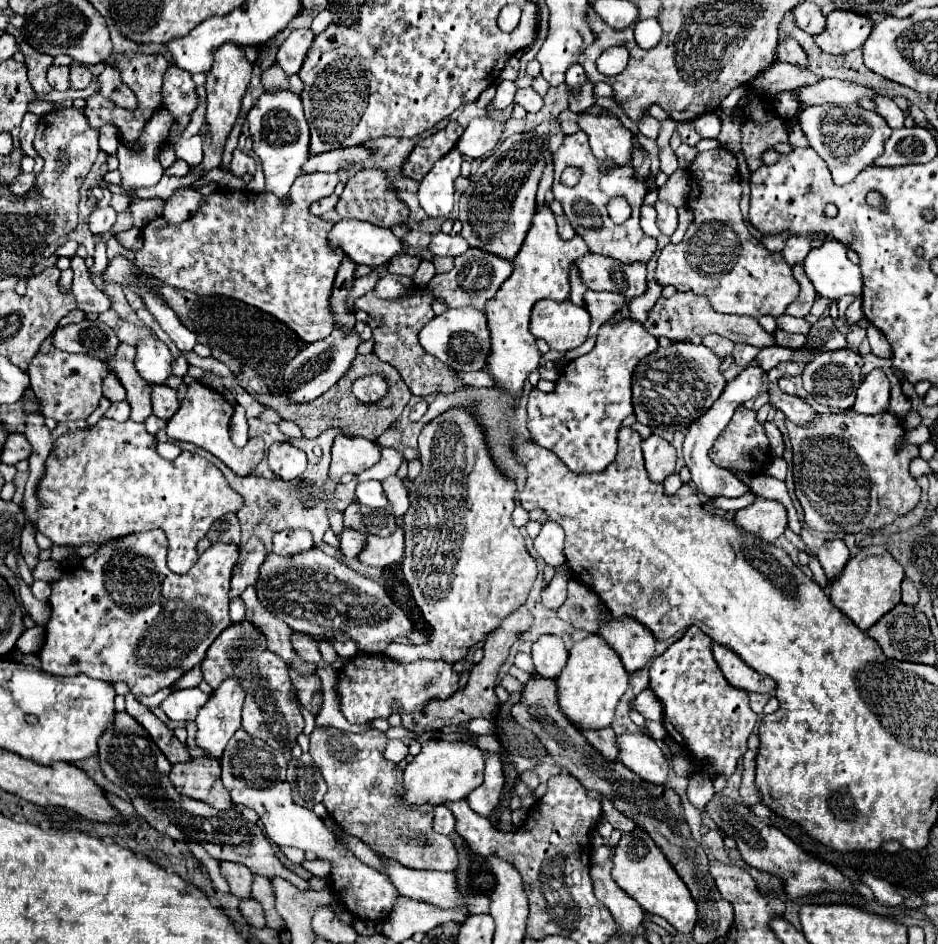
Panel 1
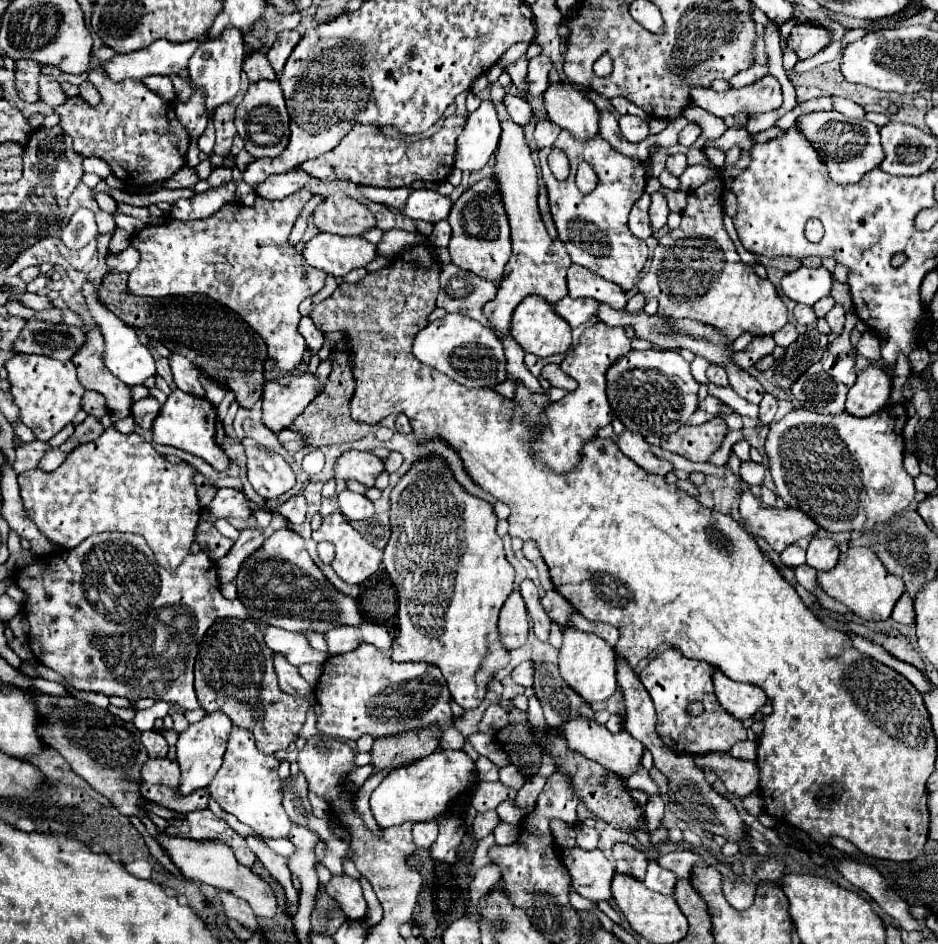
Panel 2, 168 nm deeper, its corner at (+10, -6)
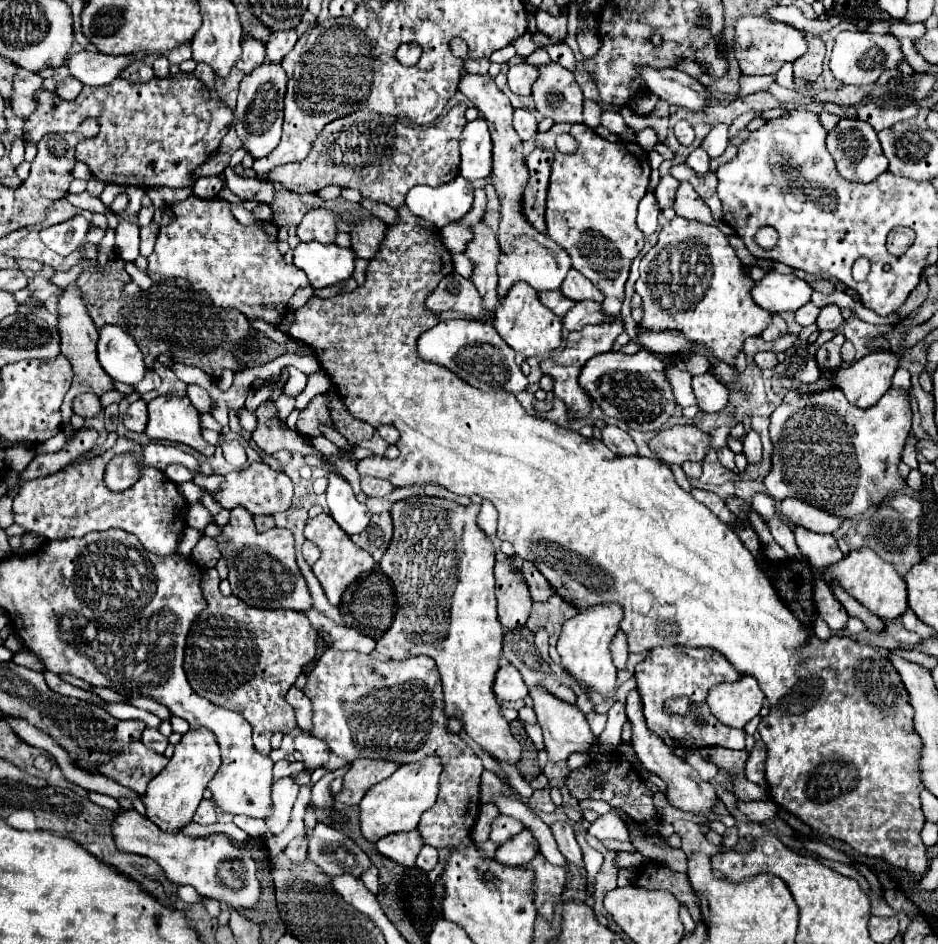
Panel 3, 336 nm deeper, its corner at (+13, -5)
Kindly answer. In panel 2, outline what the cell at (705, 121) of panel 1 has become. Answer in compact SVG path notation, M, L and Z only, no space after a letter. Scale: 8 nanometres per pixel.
M689 122L689 124L683 128L683 132L679 134L679 144L691 146L691 144L695 144L695 140L699 138L699 134L701 134L701 128L699 128L697 124Z

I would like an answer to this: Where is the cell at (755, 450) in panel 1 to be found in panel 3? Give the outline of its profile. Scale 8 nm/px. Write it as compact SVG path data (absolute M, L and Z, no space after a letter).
M676 425L662 429L650 443L650 451L656 459L664 461L666 465L682 465L684 461L702 461L704 455L710 451L710 435L702 433L696 425Z

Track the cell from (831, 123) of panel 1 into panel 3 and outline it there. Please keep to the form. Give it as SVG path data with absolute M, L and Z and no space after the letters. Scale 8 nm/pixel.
M842 119L838 123L838 127L834 131L828 133L826 139L826 147L830 151L830 155L836 161L838 173L848 179L848 181L856 181L856 183L870 183L874 181L880 173L884 173L888 169L888 159L882 153L882 147L878 143L876 131L868 125L868 123L860 123L858 119Z

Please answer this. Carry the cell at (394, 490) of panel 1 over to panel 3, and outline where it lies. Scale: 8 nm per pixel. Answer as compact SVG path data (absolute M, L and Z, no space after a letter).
M264 401L256 409L258 417L258 429L254 431L252 439L260 447L264 455L274 455L280 449L289 449L291 452L299 452L302 455L322 455L315 447L306 445L304 439L286 427L280 427L278 419L274 417L276 409L272 401Z

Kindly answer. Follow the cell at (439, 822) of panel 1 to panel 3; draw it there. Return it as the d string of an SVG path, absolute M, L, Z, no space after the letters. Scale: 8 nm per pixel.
M418 831L386 835L376 843L376 849L380 855L392 859L394 863L398 863L402 867L412 867L422 849L422 847L418 847L418 837L420 837Z

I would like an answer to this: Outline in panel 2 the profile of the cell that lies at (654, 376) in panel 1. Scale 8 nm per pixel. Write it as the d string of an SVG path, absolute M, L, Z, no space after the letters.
M645 350L629 352L619 358L607 372L607 394L615 416L645 438L677 432L689 416L699 408L699 384L691 374L689 364L677 350Z

